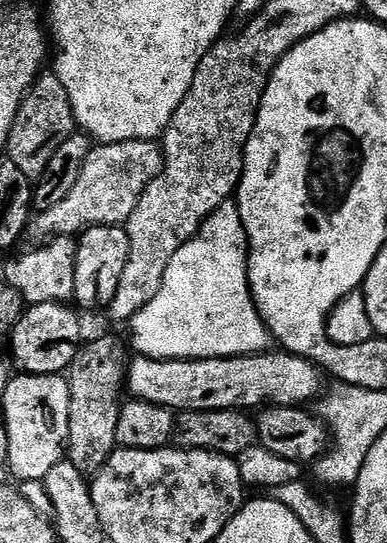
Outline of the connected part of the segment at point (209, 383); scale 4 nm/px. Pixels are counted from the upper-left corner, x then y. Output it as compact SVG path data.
M280 352L273 354L244 354L241 358L147 358L137 356L129 363L127 390L134 399L157 402L174 412L186 410L239 410L242 408L265 408L268 406L301 406L309 404L322 393L320 365L300 354Z

